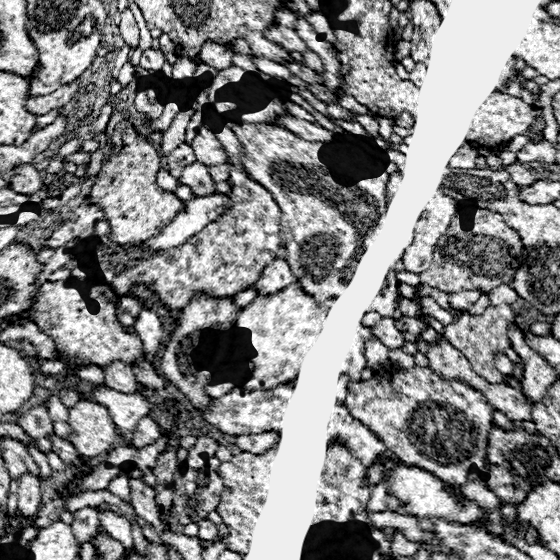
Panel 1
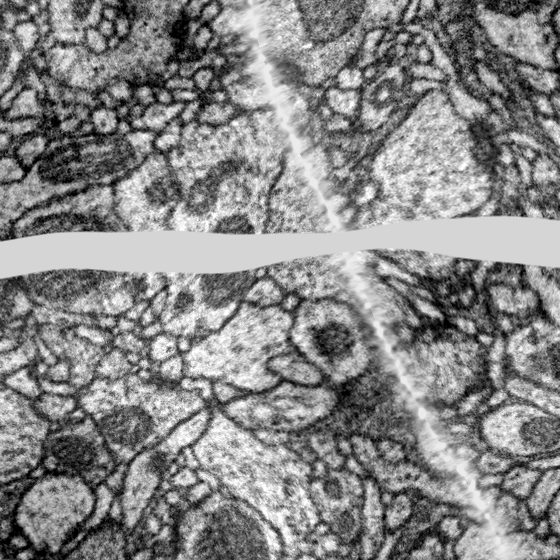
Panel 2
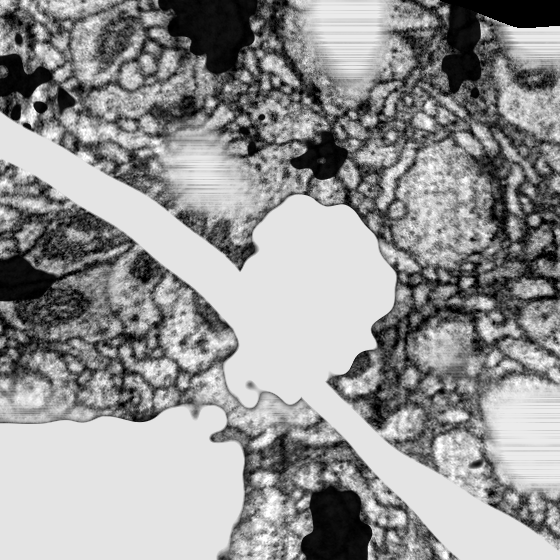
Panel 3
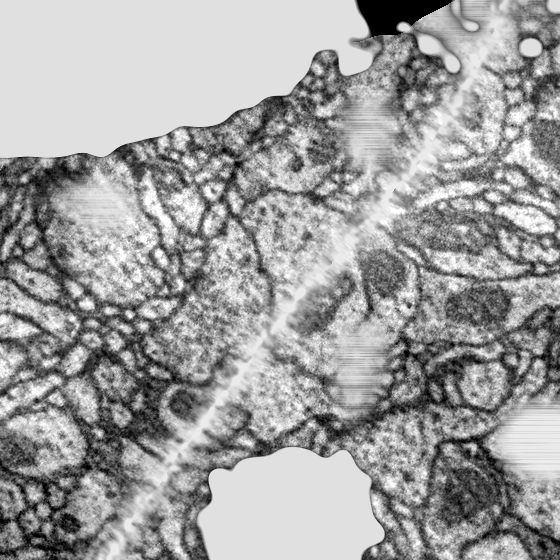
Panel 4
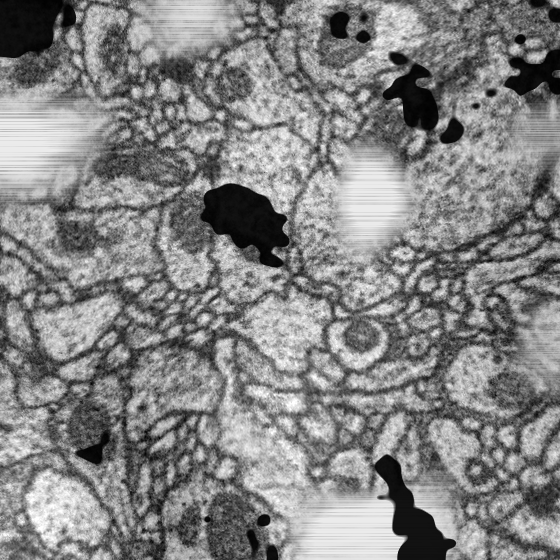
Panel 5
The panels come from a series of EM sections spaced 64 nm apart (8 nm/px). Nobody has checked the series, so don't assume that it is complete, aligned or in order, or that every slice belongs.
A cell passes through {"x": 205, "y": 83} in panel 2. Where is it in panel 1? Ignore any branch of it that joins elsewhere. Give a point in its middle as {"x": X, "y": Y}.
{"x": 325, "y": 95}

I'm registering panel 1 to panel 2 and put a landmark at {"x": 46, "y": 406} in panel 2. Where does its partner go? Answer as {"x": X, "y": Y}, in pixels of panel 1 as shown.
{"x": 532, "y": 404}

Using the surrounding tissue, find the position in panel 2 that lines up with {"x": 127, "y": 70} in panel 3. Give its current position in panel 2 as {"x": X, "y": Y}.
{"x": 91, "y": 38}

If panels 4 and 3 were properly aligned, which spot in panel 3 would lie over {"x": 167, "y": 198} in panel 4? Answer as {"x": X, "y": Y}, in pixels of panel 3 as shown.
{"x": 388, "y": 154}

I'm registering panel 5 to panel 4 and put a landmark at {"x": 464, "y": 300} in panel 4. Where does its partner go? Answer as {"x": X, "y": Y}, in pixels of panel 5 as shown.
{"x": 107, "y": 234}

